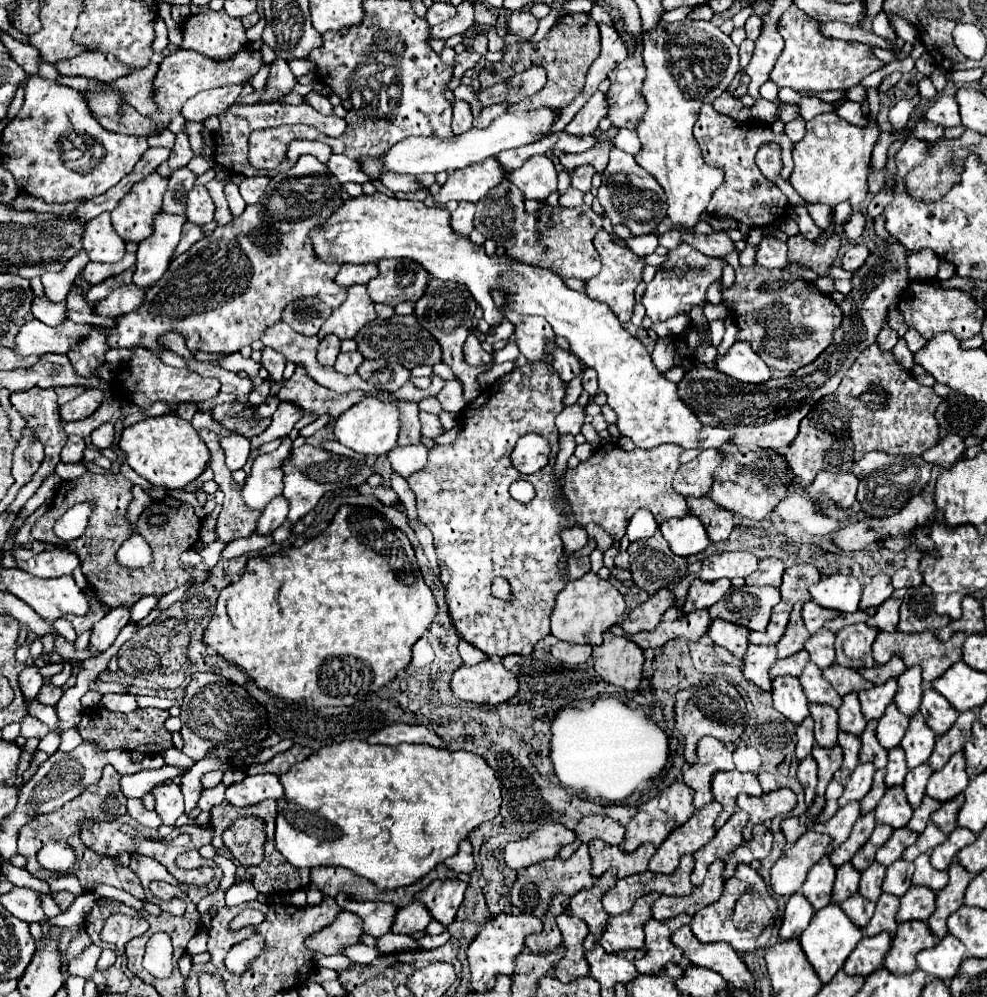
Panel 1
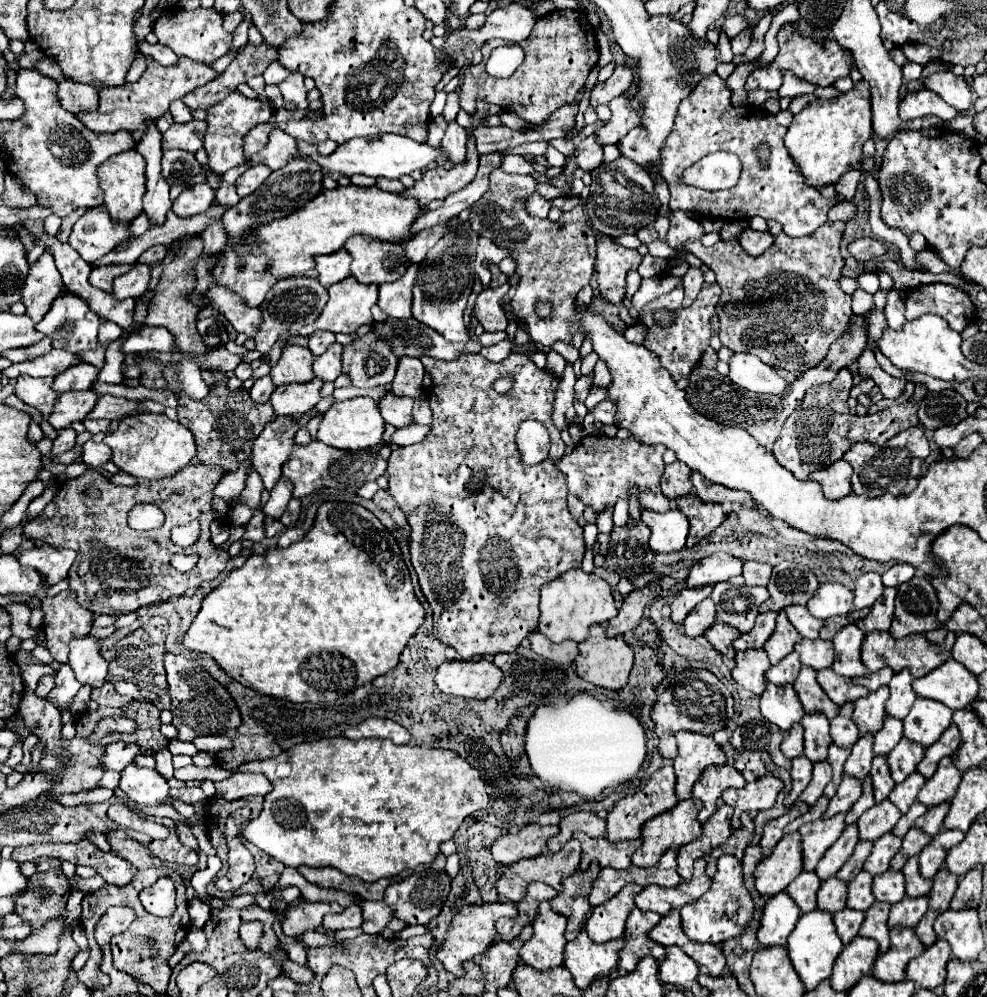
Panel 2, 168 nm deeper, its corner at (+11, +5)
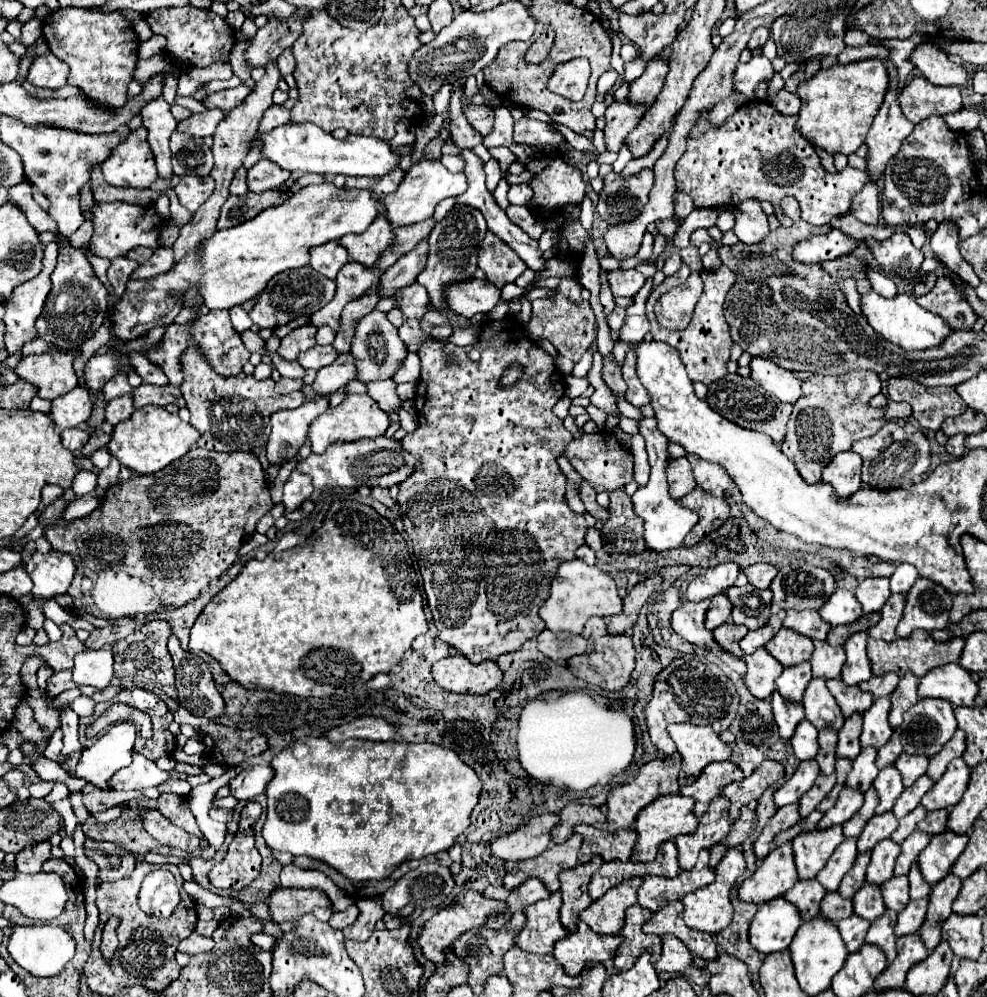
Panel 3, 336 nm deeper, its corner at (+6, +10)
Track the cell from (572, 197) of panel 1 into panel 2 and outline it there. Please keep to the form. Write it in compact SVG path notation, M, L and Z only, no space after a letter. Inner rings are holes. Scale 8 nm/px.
M531 194L529 198L527 198L527 208L529 208L529 214L531 216L539 216L539 218L545 218L547 216L547 212L549 212L549 208L551 208L551 200L547 200L547 198L543 198L541 194Z

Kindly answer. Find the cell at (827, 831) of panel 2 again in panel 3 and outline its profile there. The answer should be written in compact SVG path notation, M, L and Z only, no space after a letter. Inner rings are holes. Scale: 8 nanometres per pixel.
M840 825L830 827L826 831L814 829L810 833L798 835L792 841L798 879L814 879L842 841L844 841L844 835Z

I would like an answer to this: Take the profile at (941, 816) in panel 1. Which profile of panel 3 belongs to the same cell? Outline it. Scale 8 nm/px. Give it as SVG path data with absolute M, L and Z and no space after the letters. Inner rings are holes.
M946 809L932 811L932 813L926 815L924 821L918 823L918 829L922 833L928 833L928 835L938 835L938 833L946 831L946 819L948 819L948 811Z

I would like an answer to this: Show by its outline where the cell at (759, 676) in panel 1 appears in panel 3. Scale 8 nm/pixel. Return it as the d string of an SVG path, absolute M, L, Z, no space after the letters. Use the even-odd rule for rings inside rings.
M764 647L756 649L752 655L744 655L744 661L748 665L744 677L746 687L756 699L768 699L776 691L776 679L782 675L784 667L780 667Z

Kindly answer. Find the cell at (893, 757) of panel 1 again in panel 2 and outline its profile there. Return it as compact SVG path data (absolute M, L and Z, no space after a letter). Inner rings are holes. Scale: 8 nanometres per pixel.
M875 756L871 766L871 778L873 778L873 790L875 790L875 802L881 802L889 796L889 792L895 786L895 780L891 778L891 772L887 768L887 756Z

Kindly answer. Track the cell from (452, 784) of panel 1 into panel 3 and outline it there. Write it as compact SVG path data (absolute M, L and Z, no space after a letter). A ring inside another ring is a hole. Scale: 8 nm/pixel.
M304 737L296 743L292 743L290 747L286 747L284 751L280 751L272 759L272 769L274 769L274 779L268 783L268 787L264 791L268 797L268 817L266 817L266 823L262 829L262 837L264 837L266 845L274 851L288 851L292 855L306 855L312 859L320 859L320 861L328 863L330 867L336 867L336 871L340 871L344 877L348 877L352 881L366 881L366 879L380 881L380 879L386 879L390 873L394 873L396 867L404 861L422 859L426 855L450 849L452 843L456 841L456 837L468 829L470 813L476 807L480 789L482 789L482 783L480 783L478 775L474 773L474 769L470 769L466 763L462 763L454 751L434 745L434 743L420 743L420 745L404 743L404 741L372 743L372 741L360 741L360 739L332 743L326 737Z

